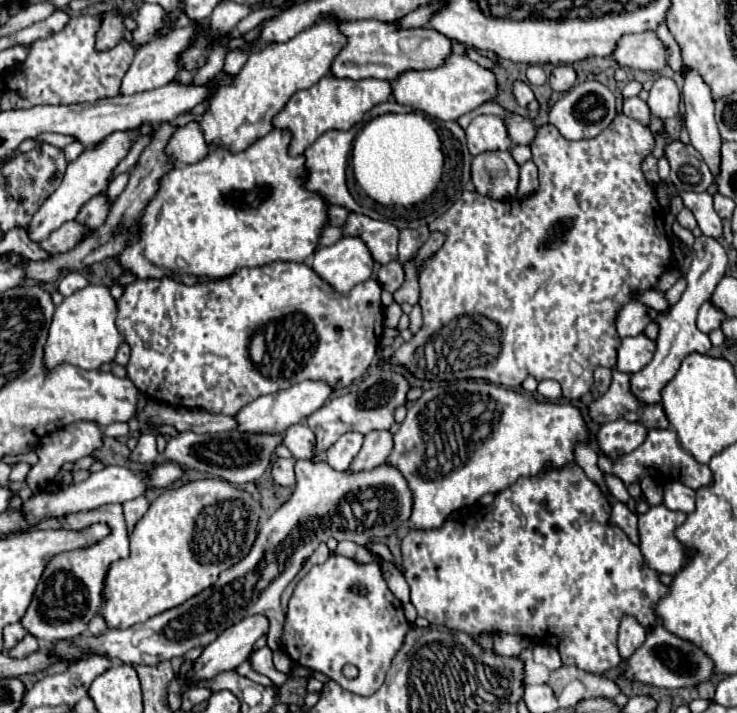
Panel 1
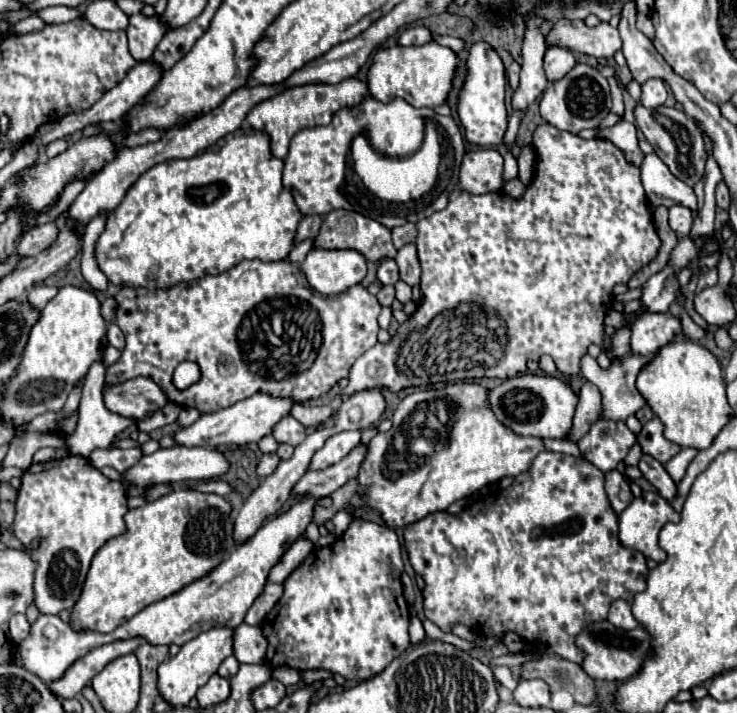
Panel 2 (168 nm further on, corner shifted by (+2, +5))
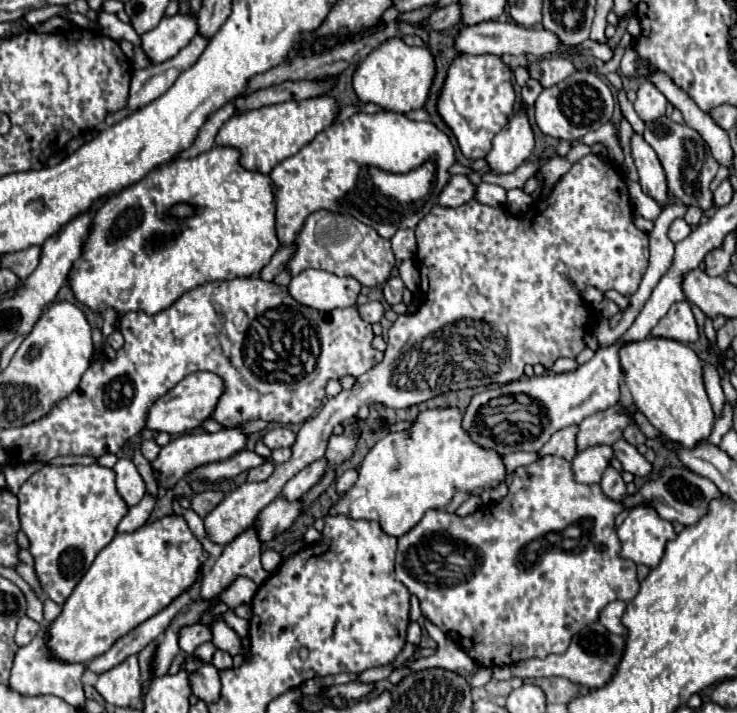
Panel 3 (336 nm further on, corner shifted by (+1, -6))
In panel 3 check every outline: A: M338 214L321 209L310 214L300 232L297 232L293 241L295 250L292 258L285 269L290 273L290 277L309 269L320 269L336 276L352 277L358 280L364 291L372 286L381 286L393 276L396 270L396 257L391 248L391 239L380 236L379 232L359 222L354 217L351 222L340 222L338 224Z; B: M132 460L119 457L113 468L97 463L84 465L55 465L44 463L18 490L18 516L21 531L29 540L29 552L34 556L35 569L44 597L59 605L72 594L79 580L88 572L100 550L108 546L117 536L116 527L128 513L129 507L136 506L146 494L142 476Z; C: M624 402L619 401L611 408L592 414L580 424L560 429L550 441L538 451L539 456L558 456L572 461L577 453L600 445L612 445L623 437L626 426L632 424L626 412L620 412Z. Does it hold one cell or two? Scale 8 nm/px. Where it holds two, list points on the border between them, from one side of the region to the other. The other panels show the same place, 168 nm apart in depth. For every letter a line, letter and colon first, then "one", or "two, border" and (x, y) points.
A: one
B: two, border (113, 468), (116, 491), (120, 498), (129, 506)
C: two, border (577, 425), (575, 433), (575, 449), (577, 452)

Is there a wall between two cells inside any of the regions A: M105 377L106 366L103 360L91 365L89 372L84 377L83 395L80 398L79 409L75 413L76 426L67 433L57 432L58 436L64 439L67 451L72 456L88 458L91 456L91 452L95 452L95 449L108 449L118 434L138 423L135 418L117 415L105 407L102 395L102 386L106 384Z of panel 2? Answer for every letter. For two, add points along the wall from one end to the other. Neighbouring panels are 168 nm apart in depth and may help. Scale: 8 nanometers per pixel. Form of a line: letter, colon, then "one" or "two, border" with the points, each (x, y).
A: one

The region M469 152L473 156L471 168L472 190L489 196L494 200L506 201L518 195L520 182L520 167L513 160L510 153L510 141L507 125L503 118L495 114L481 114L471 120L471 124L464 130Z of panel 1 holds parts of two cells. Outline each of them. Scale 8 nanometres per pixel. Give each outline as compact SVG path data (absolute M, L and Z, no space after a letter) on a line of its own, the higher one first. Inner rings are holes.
M495 114L475 116L464 132L468 150L473 157L484 152L512 149L507 125L503 118Z
M510 151L484 152L473 157L471 168L472 190L494 200L506 201L518 195L520 167L513 160Z

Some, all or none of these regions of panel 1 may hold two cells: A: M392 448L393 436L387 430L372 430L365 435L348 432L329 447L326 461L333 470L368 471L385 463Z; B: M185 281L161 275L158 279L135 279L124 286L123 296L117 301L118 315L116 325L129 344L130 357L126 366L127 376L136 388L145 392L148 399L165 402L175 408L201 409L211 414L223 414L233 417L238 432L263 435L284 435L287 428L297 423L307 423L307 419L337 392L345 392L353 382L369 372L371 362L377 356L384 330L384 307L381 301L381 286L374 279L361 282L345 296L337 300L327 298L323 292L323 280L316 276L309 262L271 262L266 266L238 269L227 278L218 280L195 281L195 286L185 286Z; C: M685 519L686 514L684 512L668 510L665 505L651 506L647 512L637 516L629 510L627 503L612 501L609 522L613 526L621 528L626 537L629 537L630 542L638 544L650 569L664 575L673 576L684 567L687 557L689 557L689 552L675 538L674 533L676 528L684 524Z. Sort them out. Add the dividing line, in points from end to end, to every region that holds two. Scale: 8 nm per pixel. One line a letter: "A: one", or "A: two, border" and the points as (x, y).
A: two, border (364, 435), (362, 444), (346, 468), (347, 470)
B: two, border (336, 392), (322, 379), (305, 379), (273, 393), (256, 397), (231, 416)
C: two, border (638, 516), (636, 525), (638, 544)

